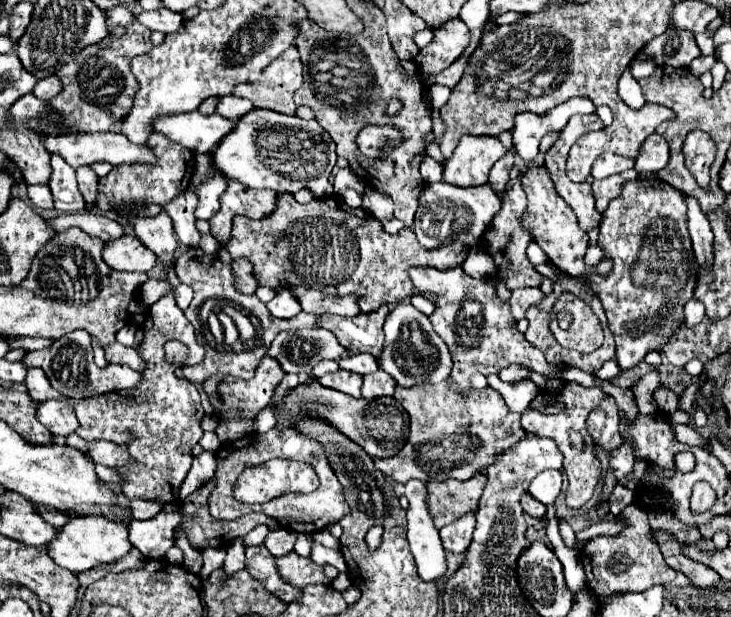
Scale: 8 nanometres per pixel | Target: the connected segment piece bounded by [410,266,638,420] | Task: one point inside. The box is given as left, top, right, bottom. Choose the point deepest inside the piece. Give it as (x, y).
(477, 326)

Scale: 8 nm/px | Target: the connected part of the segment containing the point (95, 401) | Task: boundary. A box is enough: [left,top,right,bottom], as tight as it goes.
[74,292,204,506]

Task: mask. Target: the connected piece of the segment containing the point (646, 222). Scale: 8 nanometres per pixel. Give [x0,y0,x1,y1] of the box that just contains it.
[584,178,698,372]

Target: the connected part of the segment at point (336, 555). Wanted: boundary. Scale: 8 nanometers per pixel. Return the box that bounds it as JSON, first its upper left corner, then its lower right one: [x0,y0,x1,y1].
[310,544,347,570]

